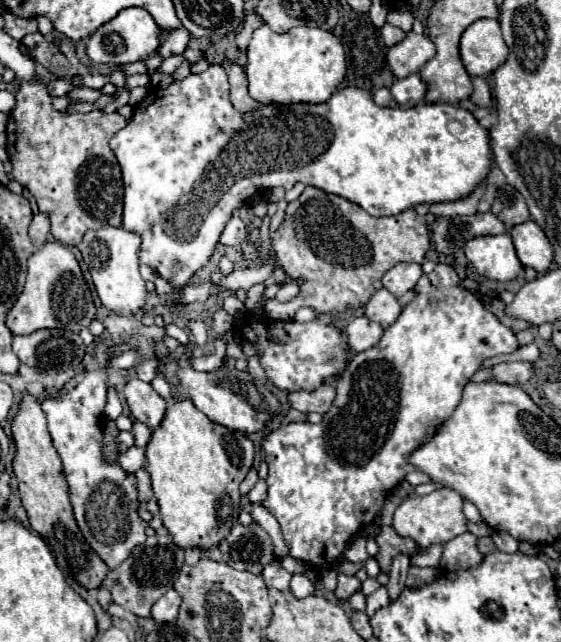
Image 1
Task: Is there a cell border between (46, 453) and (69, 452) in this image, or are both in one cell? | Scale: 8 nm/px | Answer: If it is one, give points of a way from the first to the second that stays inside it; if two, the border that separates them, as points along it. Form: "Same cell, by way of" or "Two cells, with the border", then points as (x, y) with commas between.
Two cells, with the border (41, 404), (47, 418), (47, 427), (50, 431), (54, 448), (58, 451), (63, 464), (73, 513), (80, 531)

